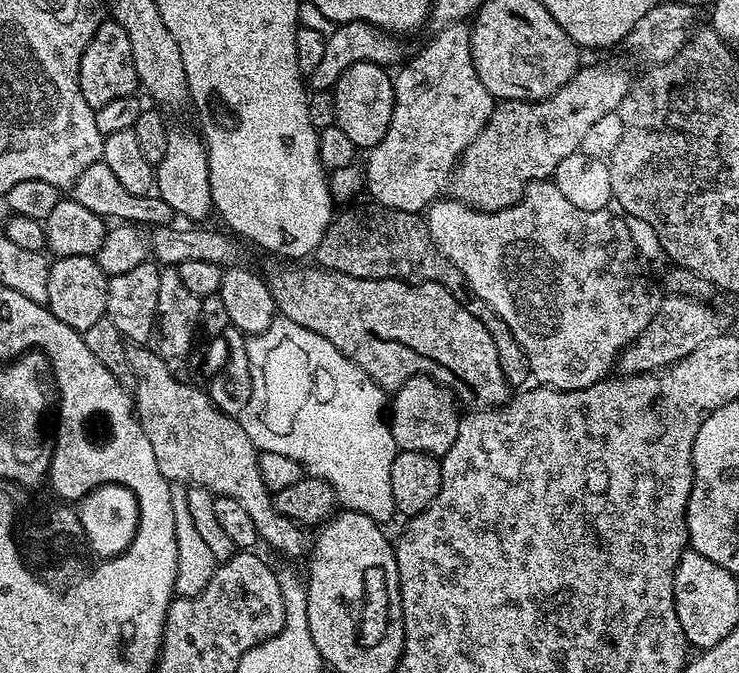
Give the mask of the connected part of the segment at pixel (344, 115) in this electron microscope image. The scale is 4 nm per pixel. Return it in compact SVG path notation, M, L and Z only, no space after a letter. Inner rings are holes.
M354 62L346 74L338 78L335 88L331 89L334 102L335 127L344 131L354 142L357 150L370 150L390 130L390 118L394 114L393 77L389 69L374 62Z

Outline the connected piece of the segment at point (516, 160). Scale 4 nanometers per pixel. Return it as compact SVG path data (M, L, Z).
M585 63L576 71L576 77L566 82L562 90L550 94L550 98L499 101L493 107L490 118L478 138L474 138L474 142L470 142L470 146L466 146L466 150L460 155L450 181L451 195L472 208L479 208L482 212L497 212L514 206L524 197L524 191L531 184L555 177L558 162L562 162L562 158L570 158L570 154L579 152L582 137L588 133L588 128L591 128L594 122L600 121L605 114L619 109L633 79L633 73L628 73L620 64Z

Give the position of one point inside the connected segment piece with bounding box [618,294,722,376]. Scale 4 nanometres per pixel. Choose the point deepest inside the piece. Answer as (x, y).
(682, 324)

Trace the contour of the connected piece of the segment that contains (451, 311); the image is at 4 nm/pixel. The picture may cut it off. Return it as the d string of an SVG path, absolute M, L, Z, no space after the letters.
M316 266L288 267L292 268L280 268L273 276L267 277L277 313L283 319L298 322L298 326L306 326L306 330L314 330L314 334L322 334L322 338L346 354L350 362L366 370L385 393L395 393L412 376L428 376L448 389L461 405L469 404L467 407L472 410L494 408L509 399L510 386L502 374L498 346L494 346L490 330L486 330L479 315L475 316L456 297L453 289L431 282L354 278L350 274L338 274Z

